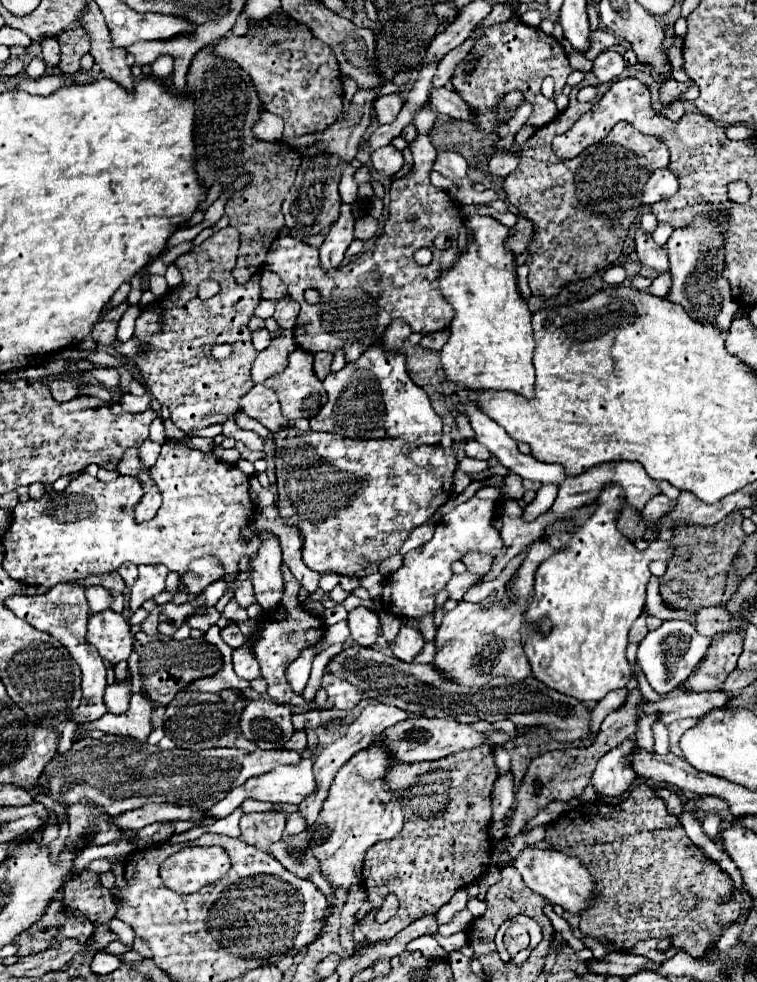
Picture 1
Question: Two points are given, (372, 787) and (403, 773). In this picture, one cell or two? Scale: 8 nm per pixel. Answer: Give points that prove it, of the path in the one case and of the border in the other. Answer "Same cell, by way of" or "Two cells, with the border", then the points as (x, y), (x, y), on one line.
Two cells, with the border (362, 866), (368, 848), (371, 848), (380, 840), (395, 838), (403, 828), (402, 805), (383, 783), (387, 771), (394, 766), (396, 760)

